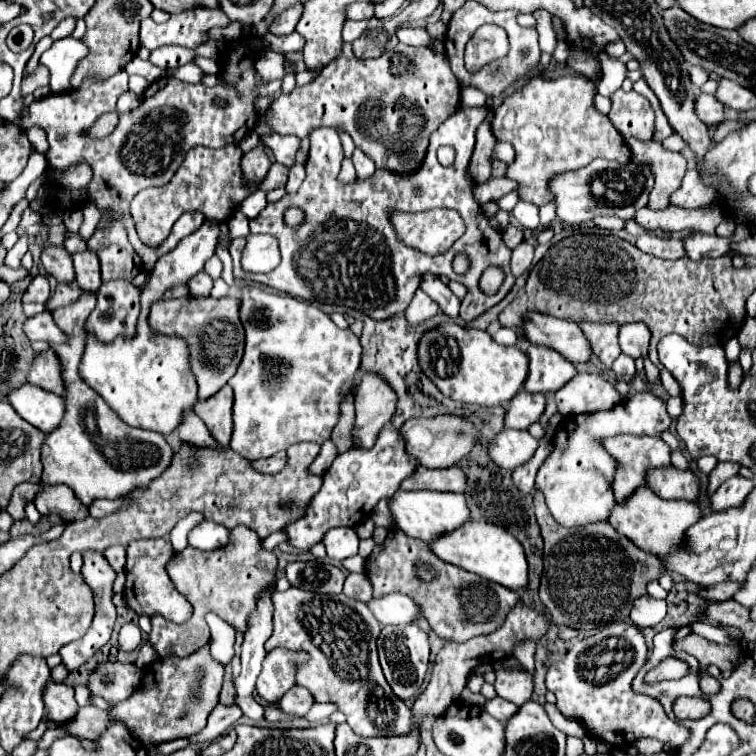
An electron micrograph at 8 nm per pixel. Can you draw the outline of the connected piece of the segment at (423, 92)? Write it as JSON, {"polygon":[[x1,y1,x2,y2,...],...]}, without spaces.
{"polygon":[[344,42,341,57,333,59,321,73,307,85,295,87,291,93,277,97,265,111,263,119,277,135,307,137,317,127,339,127,351,135,355,145,369,155,379,169,391,169,407,173,415,169,429,145,429,135,459,107,461,85,453,75,449,61,443,53,435,53,427,47,409,47,399,43,393,51,377,59,357,59,352,44]]}

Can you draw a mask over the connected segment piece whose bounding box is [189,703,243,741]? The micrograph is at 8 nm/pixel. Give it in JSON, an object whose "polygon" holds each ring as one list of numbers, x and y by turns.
{"polygon":[[217,705,213,709,213,713,209,715,209,721,207,721,207,727,203,729,201,735,195,735,195,737,189,737,191,741,213,741,215,737,219,737,221,733,225,733,227,729,235,726,237,719,243,715,243,712,239,707,235,705]]}

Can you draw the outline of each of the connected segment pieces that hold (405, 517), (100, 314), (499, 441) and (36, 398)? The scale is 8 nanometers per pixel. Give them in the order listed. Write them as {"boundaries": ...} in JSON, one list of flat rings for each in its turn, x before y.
{"boundaries":[[[399,489,391,499,389,499,389,511,393,517,393,525,401,529,405,535,421,539,421,541,431,541,443,533,453,531,461,523,469,521,469,509,465,505,465,497,459,493,437,493,437,491,403,491]],[[109,281,101,285,97,293,97,307,89,315,85,329,87,333,95,333,99,341,107,343,119,335,133,335,137,315,139,315,139,289,135,289,129,281]],[[503,429,489,443,489,457,501,469,513,471,521,463,529,461,537,449,539,441,533,439,527,431]],[[29,383,13,389,13,393,7,393,7,401,19,417,23,417,27,423,41,429,43,433,51,433,63,419,65,411,63,397]]]}

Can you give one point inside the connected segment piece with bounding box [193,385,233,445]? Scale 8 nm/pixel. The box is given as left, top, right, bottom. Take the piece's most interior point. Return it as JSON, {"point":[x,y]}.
{"point":[216,411]}

